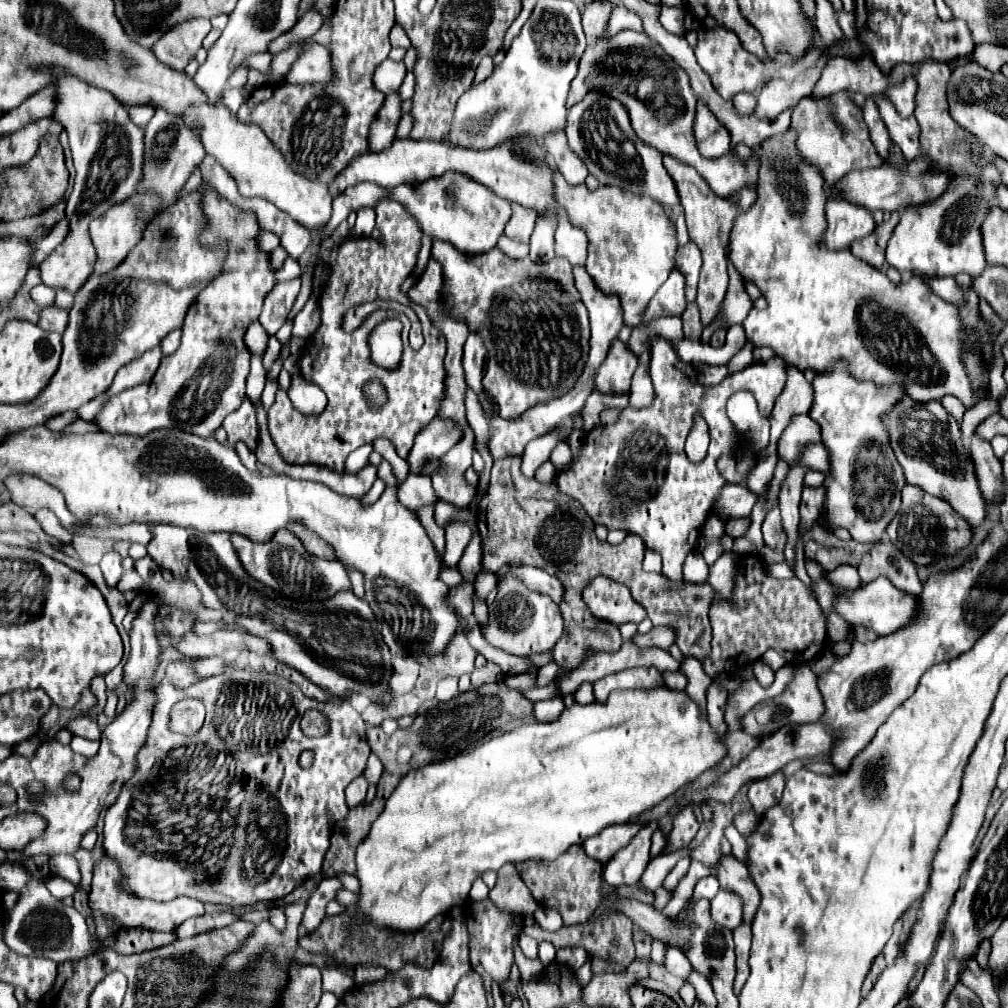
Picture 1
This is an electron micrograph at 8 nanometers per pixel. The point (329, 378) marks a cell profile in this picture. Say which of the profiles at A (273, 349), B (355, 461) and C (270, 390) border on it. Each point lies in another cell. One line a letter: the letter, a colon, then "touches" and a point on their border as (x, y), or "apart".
A: apart
B: touches (352, 452)
C: touches (274, 400)

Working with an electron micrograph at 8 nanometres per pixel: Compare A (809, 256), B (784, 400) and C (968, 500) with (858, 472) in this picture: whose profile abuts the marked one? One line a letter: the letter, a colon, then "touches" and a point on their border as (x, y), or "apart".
A: touches (863, 379)
B: touches (812, 397)
C: touches (890, 442)

